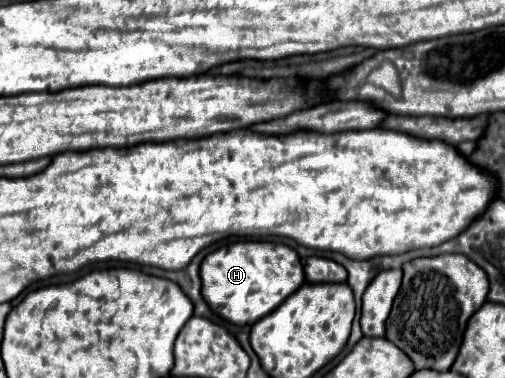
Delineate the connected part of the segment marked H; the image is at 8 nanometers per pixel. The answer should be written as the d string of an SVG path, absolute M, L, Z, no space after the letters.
M232 242L210 252L202 266L202 296L224 320L246 326L278 308L292 292L304 284L304 270L298 254L286 244L274 242Z

